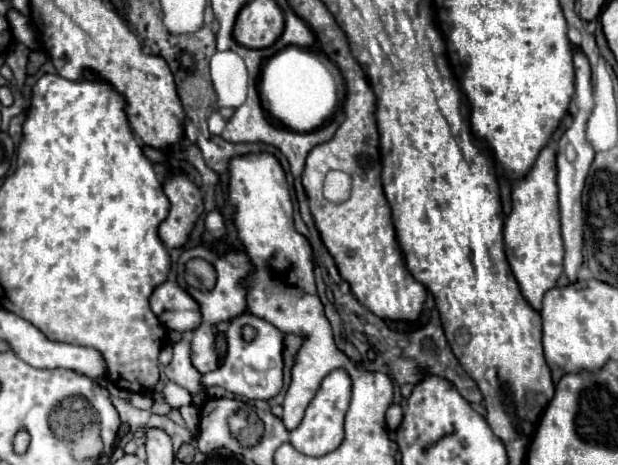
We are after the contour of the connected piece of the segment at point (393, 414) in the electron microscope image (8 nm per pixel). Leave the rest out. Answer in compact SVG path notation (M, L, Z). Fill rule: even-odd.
M392 405L386 411L386 423L388 423L390 429L396 429L402 423L402 407L400 405Z

